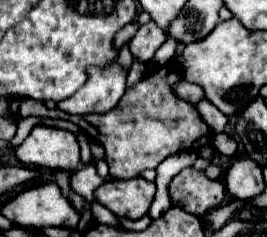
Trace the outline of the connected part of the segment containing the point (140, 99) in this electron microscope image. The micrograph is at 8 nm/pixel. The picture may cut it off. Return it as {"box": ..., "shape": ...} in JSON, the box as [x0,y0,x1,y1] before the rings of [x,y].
{"box":[20,63,210,179],"shape":[[[176,63],[170,67],[160,67],[152,75],[144,77],[134,87],[128,87],[118,105],[102,115],[68,115],[60,109],[48,109],[44,103],[34,103],[34,99],[24,99],[20,105],[20,117],[48,117],[66,119],[80,125],[86,131],[98,131],[98,143],[104,143],[106,161],[110,165],[110,175],[114,179],[132,179],[146,169],[156,169],[160,161],[176,151],[200,149],[210,141],[210,127],[200,119],[192,103],[178,99],[172,93],[172,83],[182,79],[182,71]]]}

